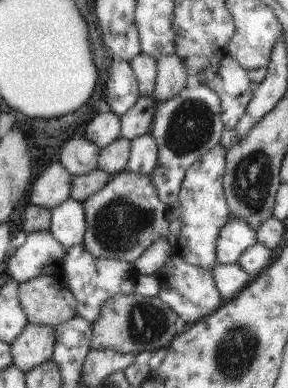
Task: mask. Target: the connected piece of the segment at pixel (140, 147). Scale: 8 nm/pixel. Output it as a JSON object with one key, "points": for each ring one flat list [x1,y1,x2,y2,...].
{"points":[[150,133,130,140,131,148,126,170,150,175,158,159,158,148]]}

